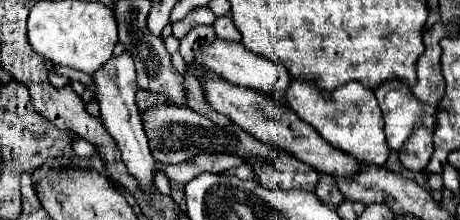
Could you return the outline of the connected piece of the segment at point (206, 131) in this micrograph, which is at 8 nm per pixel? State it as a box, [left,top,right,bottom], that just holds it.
[143,105,319,191]

